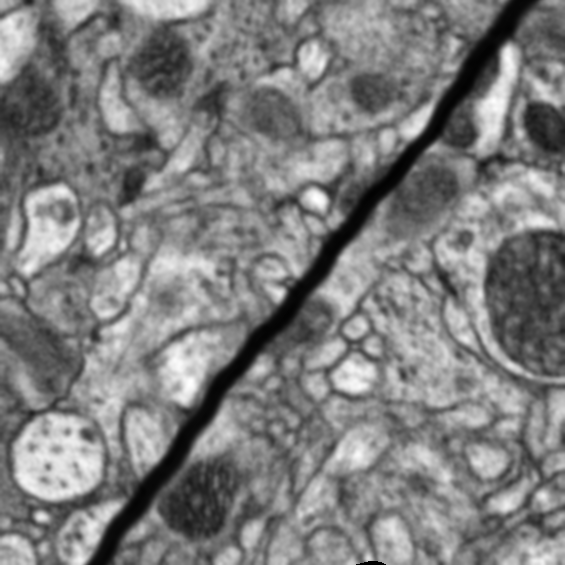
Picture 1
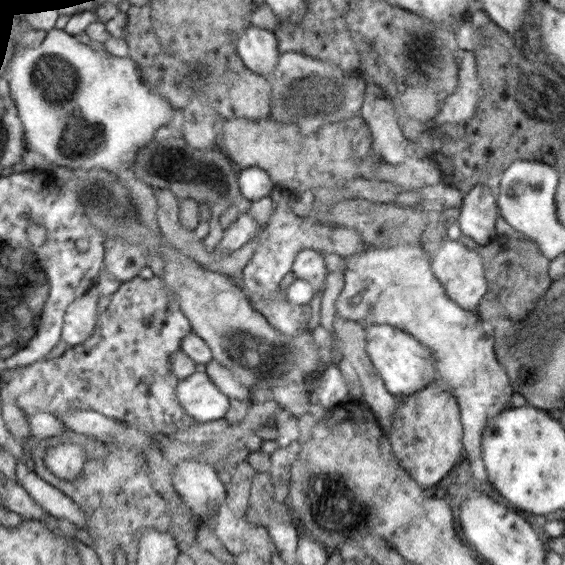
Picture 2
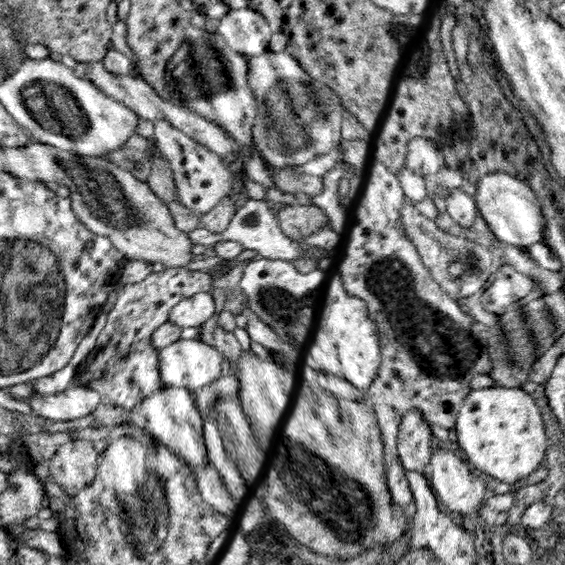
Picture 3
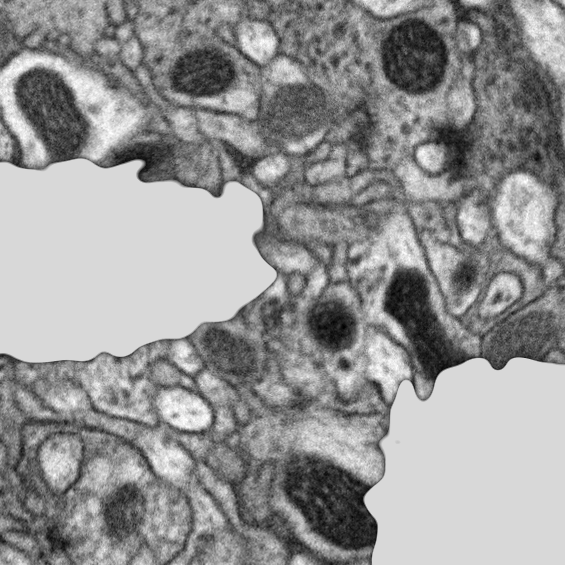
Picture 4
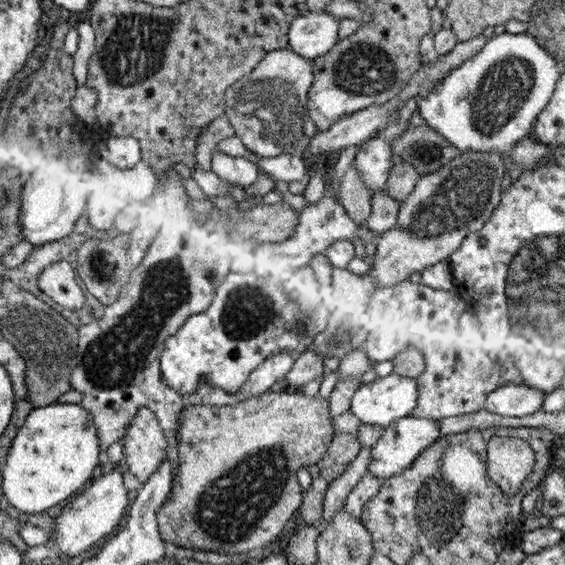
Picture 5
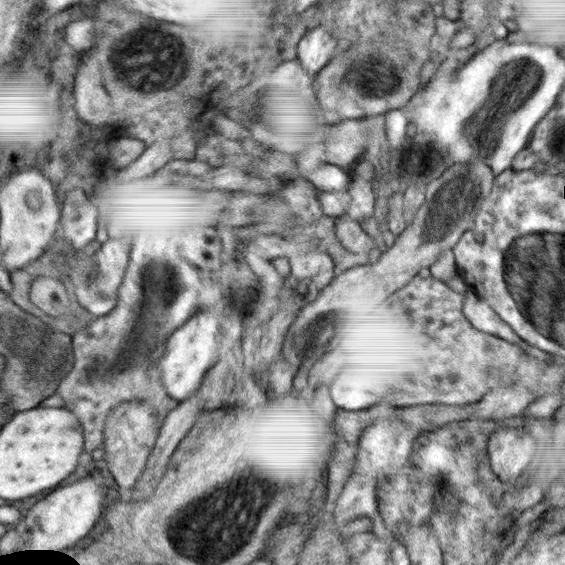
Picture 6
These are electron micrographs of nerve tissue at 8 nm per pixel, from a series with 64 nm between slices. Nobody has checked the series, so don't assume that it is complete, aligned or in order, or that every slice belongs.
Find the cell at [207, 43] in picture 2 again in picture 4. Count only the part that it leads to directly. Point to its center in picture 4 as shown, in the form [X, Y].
[202, 17]

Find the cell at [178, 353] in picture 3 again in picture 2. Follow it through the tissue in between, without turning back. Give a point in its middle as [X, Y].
[203, 401]

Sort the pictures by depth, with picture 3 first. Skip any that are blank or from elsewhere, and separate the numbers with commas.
3, 5, 4, 6, 1, 2

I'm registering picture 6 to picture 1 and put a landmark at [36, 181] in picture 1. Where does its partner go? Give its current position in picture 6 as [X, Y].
[10, 168]

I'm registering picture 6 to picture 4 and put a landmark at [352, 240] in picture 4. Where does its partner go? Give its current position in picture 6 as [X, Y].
[210, 221]

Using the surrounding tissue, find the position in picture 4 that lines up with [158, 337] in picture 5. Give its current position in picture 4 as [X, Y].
[412, 346]

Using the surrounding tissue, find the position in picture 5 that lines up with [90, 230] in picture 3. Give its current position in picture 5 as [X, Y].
[483, 229]

